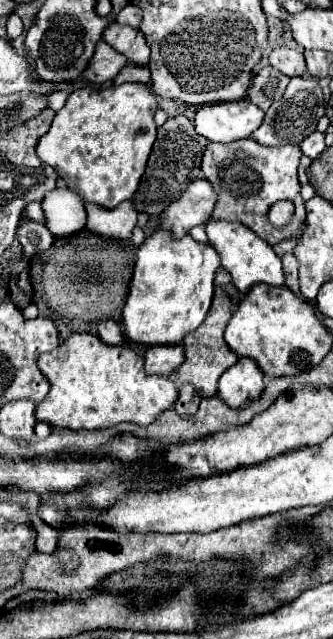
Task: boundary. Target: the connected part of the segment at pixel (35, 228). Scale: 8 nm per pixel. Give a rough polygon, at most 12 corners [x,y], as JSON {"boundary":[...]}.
{"boundary":[[22,221],[18,241],[28,257],[50,249],[42,223]]}

